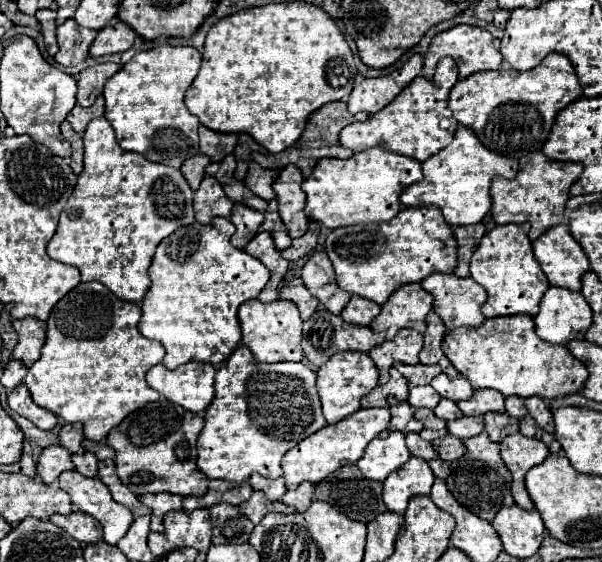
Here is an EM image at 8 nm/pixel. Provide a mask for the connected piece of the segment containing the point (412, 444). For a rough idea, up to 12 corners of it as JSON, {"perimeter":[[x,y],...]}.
{"perimeter":[[415,432],[407,434],[411,456],[423,460],[437,458],[431,442]]}

